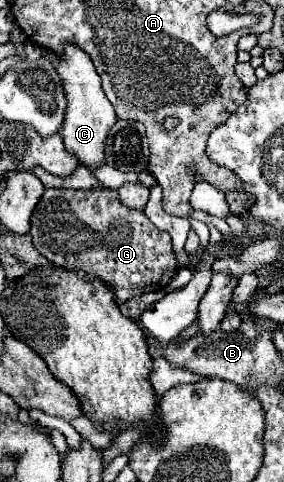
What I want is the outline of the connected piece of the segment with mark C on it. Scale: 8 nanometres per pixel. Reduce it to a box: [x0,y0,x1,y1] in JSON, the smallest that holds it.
[44,46,116,168]

